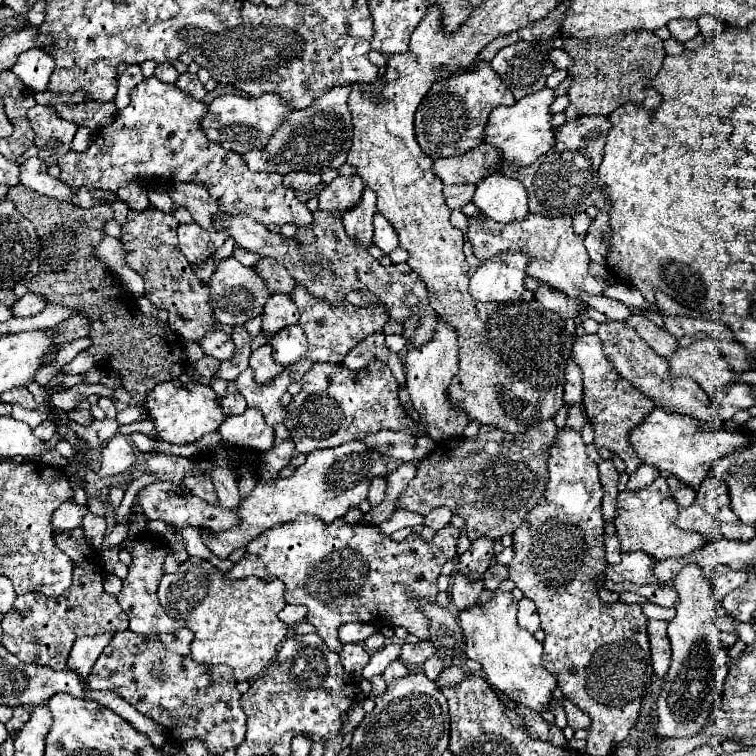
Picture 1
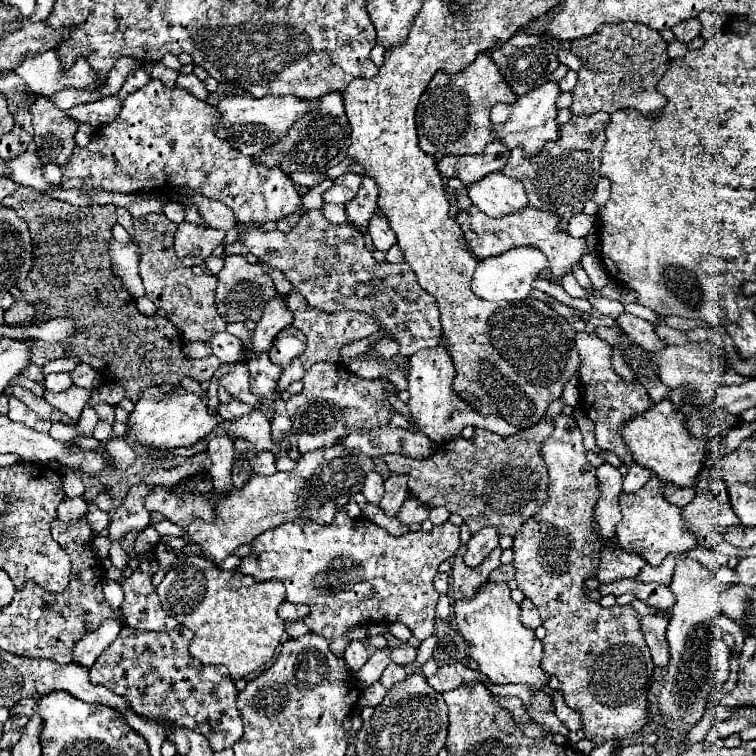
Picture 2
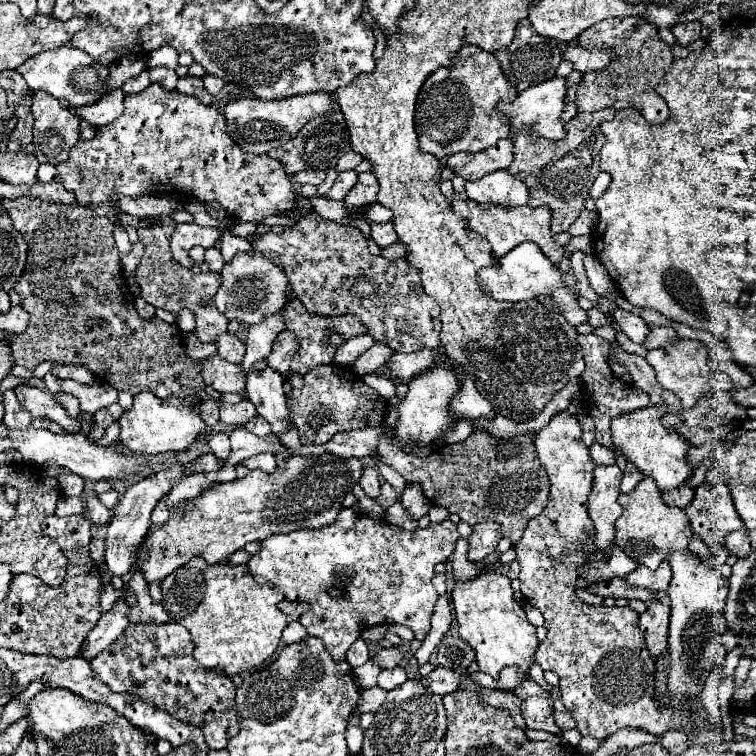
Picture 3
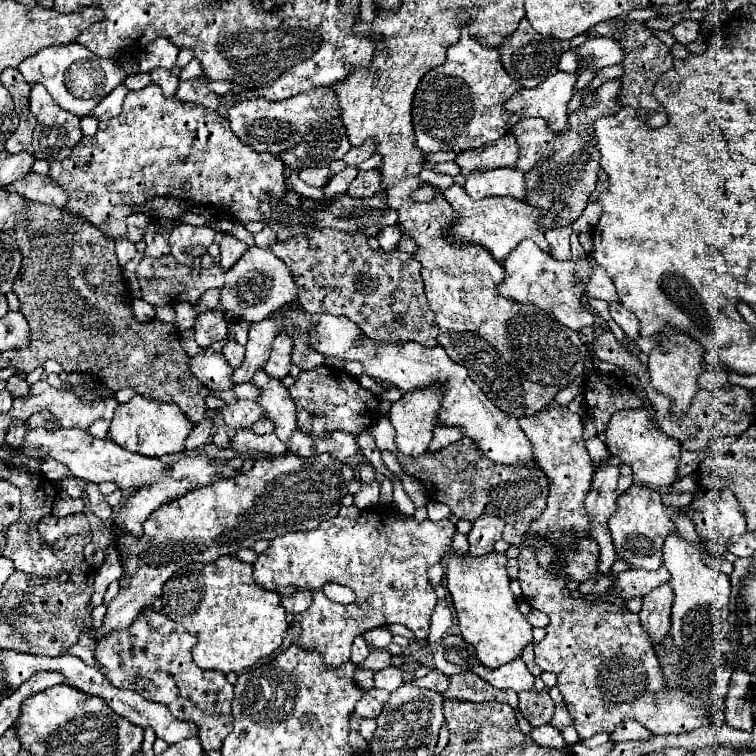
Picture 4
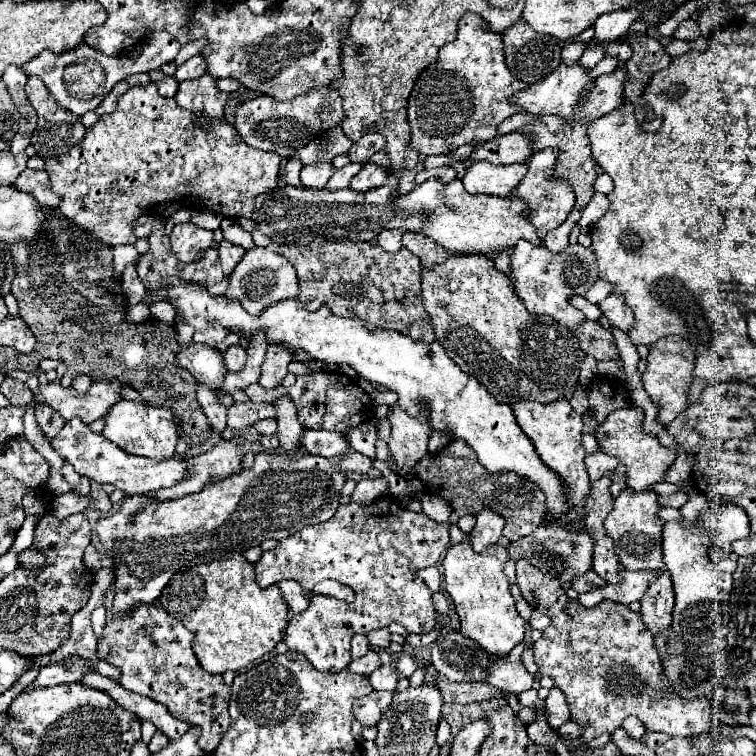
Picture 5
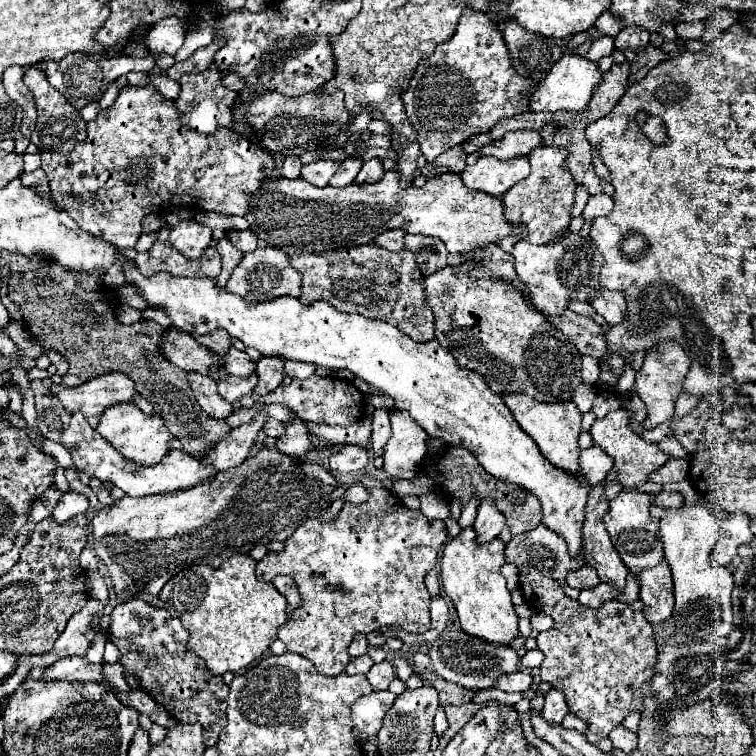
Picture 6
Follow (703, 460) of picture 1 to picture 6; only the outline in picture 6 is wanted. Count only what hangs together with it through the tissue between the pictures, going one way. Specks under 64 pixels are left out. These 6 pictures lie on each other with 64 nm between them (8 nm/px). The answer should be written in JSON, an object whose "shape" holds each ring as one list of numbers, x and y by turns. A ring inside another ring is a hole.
{"shape":[[616,410,616,412,608,412,606,418,596,420,590,434,594,438,594,444,600,446,608,456,614,458,614,466,618,470,618,482,624,488,638,488,644,482,648,482,648,476,652,472,656,472,658,468,662,468,670,456,664,454,656,444,652,442,644,442,642,436,638,436,632,428,630,428,630,420,632,420,632,412,630,410]]}

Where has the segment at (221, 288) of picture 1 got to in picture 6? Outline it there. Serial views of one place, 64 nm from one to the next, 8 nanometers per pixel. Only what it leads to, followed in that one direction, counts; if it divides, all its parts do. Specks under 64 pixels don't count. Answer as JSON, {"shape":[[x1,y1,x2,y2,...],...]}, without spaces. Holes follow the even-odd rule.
{"shape":[[256,248,254,252,244,254,240,264,230,276,228,282,228,292,238,294,250,302,264,302,264,300,274,300,280,296,300,296,300,274,290,266,288,256,278,250,278,248]]}

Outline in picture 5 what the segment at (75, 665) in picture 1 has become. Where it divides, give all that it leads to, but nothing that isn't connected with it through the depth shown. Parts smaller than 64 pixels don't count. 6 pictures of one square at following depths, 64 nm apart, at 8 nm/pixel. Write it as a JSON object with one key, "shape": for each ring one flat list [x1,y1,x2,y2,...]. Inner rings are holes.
{"shape":[[264,454,256,456,252,470,242,470,200,492,178,500,152,502,146,496,130,496,118,512,100,518,98,538,116,568,116,598,108,608,106,622,126,616,138,604,158,600,174,572,228,558,264,540,282,540,304,526,324,522,340,506,340,490,346,474,336,462,310,454],[130,516,134,522,130,524]]}

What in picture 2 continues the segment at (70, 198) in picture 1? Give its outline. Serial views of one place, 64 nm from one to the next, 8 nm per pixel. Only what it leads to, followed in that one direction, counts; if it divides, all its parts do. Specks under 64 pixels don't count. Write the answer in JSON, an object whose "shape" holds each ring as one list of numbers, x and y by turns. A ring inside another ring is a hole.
{"shape":[[24,152,18,158,8,160,8,170,10,170,10,180,14,180,20,186,30,186,38,192,48,192,54,188,54,184,50,184,44,174,42,174,42,160,36,154]]}

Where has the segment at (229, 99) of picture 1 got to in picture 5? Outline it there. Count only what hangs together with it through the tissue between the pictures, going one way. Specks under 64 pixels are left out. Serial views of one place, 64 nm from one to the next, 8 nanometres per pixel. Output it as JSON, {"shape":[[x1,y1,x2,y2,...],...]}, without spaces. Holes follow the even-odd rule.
{"shape":[[328,86,306,92,304,96,296,96,286,102,278,102,270,96,260,96,244,102,234,112,234,130,238,136,248,142,256,150,272,150,282,158,290,158,298,148,306,146,310,138,314,138,322,130,332,130,344,118,340,94,330,90]]}

